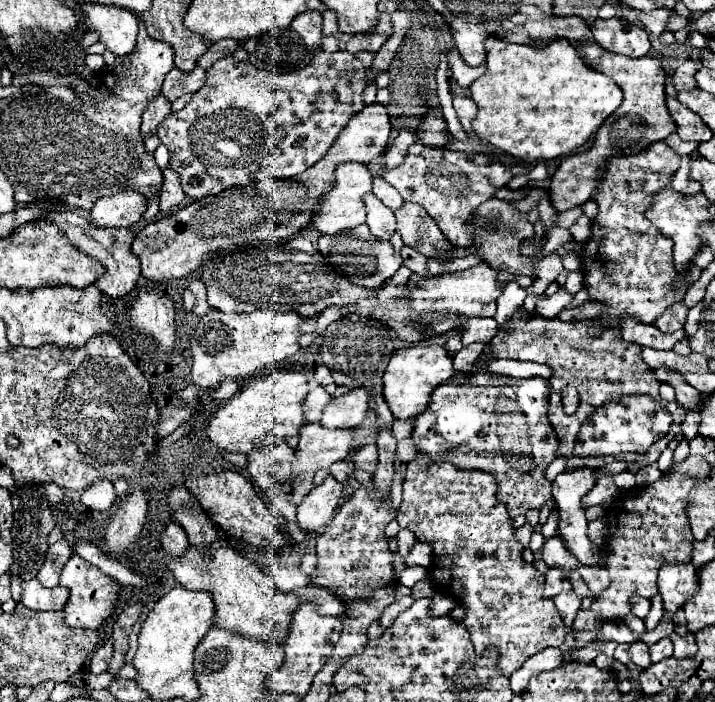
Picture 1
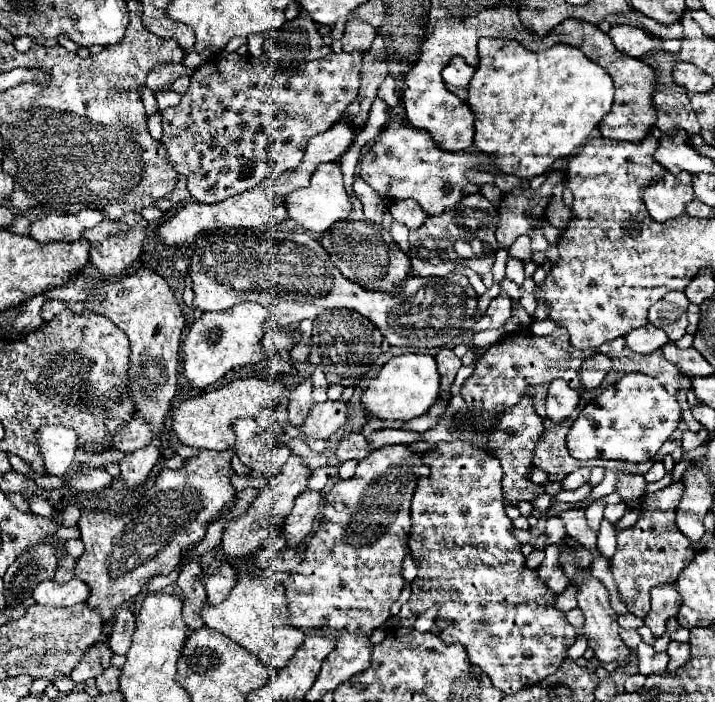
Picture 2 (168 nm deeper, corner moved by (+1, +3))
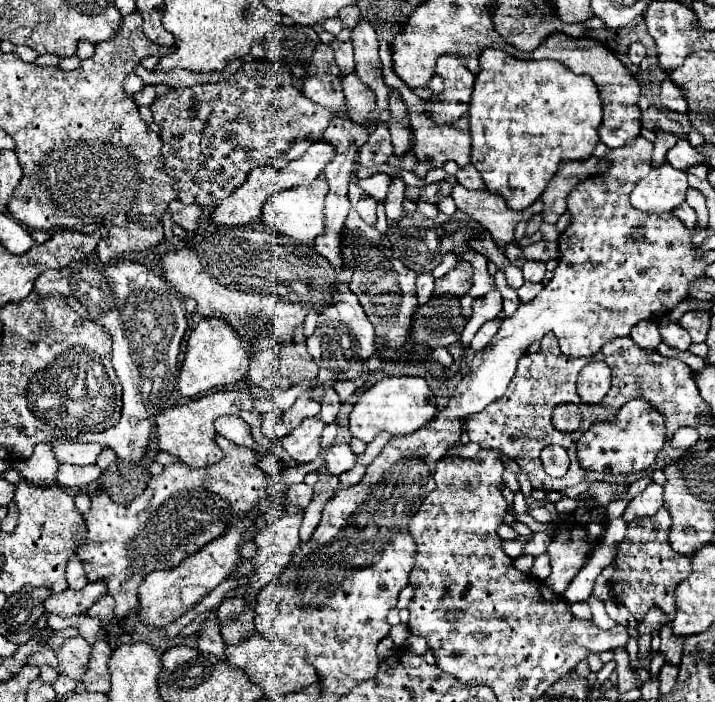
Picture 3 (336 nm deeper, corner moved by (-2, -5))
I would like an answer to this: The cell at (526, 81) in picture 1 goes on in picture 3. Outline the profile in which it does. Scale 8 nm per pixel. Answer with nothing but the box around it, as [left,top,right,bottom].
[470,48,602,210]

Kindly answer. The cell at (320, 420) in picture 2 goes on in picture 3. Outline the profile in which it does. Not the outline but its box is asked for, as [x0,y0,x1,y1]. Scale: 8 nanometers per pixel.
[278,418,324,464]

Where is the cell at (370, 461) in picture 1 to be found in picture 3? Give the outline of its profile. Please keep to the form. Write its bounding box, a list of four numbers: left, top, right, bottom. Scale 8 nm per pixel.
[322,444,358,476]

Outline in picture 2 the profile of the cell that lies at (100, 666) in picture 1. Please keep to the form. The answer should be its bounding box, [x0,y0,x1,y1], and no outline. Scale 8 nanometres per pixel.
[71,644,111,682]

